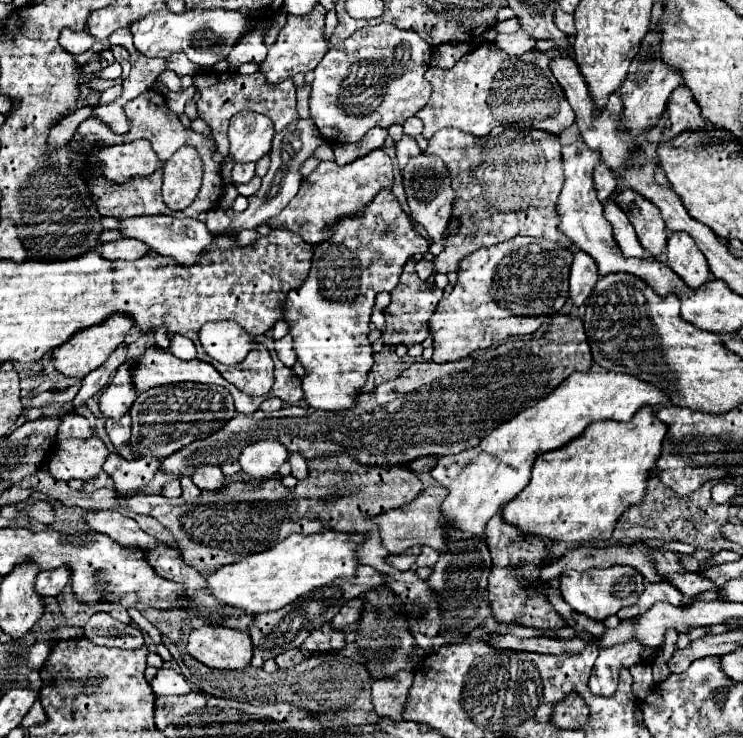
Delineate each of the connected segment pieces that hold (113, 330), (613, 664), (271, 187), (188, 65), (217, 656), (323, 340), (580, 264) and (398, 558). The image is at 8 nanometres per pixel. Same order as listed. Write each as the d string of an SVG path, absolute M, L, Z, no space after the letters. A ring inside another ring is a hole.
M114 315L110 319L106 319L102 325L98 327L90 327L90 329L84 329L82 333L76 333L72 337L72 341L56 347L52 351L52 363L54 367L66 375L66 377L76 377L76 379L84 379L90 371L98 369L108 357L110 353L124 341L124 335L128 333L128 329L134 325L132 319L128 319L128 315Z
M628 641L620 643L608 649L600 649L600 655L594 663L592 675L590 675L590 689L594 695L604 695L610 697L616 693L618 685L618 671L622 667L632 667L634 663L646 659L652 655L654 649L642 647L638 641Z
M312 119L292 121L292 125L288 125L286 129L282 129L280 133L276 133L274 141L272 141L272 151L270 151L272 165L270 165L268 173L262 177L262 187L250 197L248 209L232 219L232 225L228 227L226 233L228 235L232 235L232 233L238 235L242 229L256 229L258 225L262 225L268 219L276 217L290 203L290 199L298 193L300 183L302 183L300 167L304 165L304 161L308 157L314 155L314 151L320 147L320 143L324 143L324 139L320 137L320 131L316 129L316 125L314 125Z
M174 53L172 57L166 59L168 65L166 69L174 71L178 77L184 77L184 75L196 75L200 71L198 65L192 65L192 61L188 61L188 57L184 57L184 53Z
M196 627L186 649L196 661L212 669L244 669L252 659L250 635L230 627Z
M384 189L368 205L362 217L346 217L338 225L334 225L332 231L334 235L330 241L324 241L314 247L312 269L304 285L288 293L288 299L284 303L286 309L284 317L290 325L290 335L294 337L294 351L306 369L302 389L308 407L324 411L344 411L352 409L352 405L356 403L356 397L362 393L362 387L366 385L368 379L368 371L372 367L372 345L368 341L370 333L368 323L376 293L392 291L398 285L398 277L408 257L412 257L414 253L426 253L430 243L414 231L412 221L408 219L406 213L402 213L398 201L388 189Z
M578 251L574 255L574 263L570 271L570 299L576 307L580 307L588 299L598 279L600 275L598 275L598 267L594 259L588 253Z
M402 553L402 555L388 555L386 557L386 563L400 569L400 571L408 571L416 561L416 553Z

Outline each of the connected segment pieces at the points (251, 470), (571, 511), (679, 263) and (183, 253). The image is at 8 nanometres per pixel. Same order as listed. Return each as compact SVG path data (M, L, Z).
M254 441L240 453L240 465L252 479L270 479L288 459L288 451L280 441Z
M650 405L636 411L636 415L626 421L598 421L592 423L580 437L568 445L542 453L532 467L532 479L526 489L508 505L502 507L502 515L508 523L520 527L524 533L534 533L554 541L582 543L582 541L606 541L612 537L618 517L632 505L638 505L648 489L650 471L660 457L662 439L668 427L656 417Z
M672 233L666 247L666 265L682 277L682 281L696 289L710 279L710 269L706 265L706 257L696 247L688 233Z
M150 215L150 217L124 219L124 221L120 221L120 225L116 229L128 239L144 241L152 251L156 251L160 255L174 257L184 267L194 265L196 259L202 255L204 247L208 247L210 241L214 239L214 235L206 229L206 225L202 221L198 221L198 219L176 219L170 215Z

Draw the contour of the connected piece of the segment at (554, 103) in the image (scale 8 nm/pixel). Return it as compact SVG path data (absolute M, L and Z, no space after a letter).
M482 43L480 47L476 47L474 51L470 51L468 55L464 55L452 69L444 71L438 67L430 67L426 71L426 81L432 83L432 95L428 105L424 105L416 115L422 119L424 123L424 131L422 135L426 139L430 139L436 131L444 129L444 127L456 127L464 133L470 133L474 137L484 137L488 135L494 127L510 127L510 125L518 125L518 127L534 127L534 129L544 129L548 133L562 133L566 127L570 127L574 123L574 111L566 101L564 91L560 89L560 85L556 83L556 79L550 73L550 57L556 57L556 51L528 51L524 55L512 57L506 55L502 49L496 47L496 43Z

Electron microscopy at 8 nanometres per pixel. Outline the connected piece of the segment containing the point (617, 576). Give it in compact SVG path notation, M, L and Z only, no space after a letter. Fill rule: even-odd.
M614 565L608 569L588 569L584 573L562 573L560 575L560 591L562 597L572 609L584 613L596 621L604 621L608 615L616 615L622 607L630 607L638 601L640 593L644 591L644 577L624 565Z

